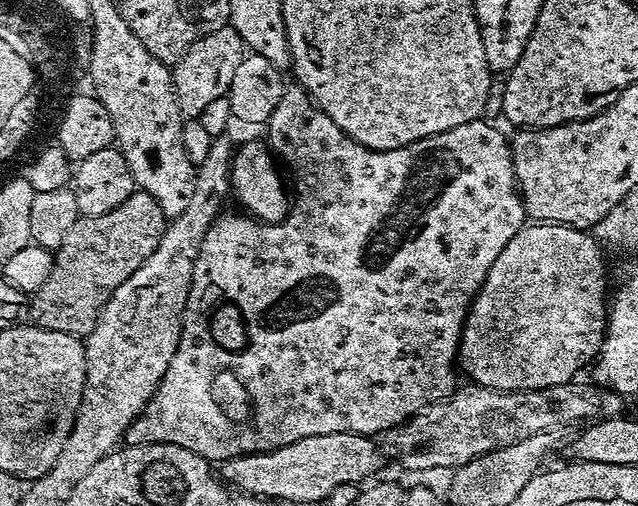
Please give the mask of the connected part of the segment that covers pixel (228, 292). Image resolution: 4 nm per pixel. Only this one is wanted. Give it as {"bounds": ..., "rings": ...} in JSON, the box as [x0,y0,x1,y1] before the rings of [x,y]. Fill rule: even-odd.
{"bounds":[127,85,527,465],"rings":[[[293,85],[293,86],[290,86],[290,87],[289,87],[289,88],[288,88],[288,89],[287,89],[287,90],[286,90],[286,91],[285,91],[285,92],[284,92],[284,93],[283,93],[283,97],[282,97],[282,98],[281,98],[281,100],[280,100],[280,101],[279,101],[279,105],[275,105],[275,113],[271,113],[271,117],[270,117],[270,118],[269,118],[269,122],[268,122],[268,124],[267,124],[267,130],[269,130],[269,143],[268,143],[268,142],[267,142],[267,147],[268,147],[268,150],[269,150],[269,151],[270,151],[270,152],[272,152],[272,154],[273,154],[273,155],[274,155],[274,156],[276,156],[276,158],[277,158],[277,159],[278,159],[278,160],[280,160],[280,162],[281,162],[281,163],[282,163],[282,164],[284,164],[284,163],[283,163],[283,162],[285,162],[285,163],[286,163],[286,165],[287,165],[287,166],[289,166],[289,171],[290,171],[290,173],[291,173],[291,174],[293,174],[293,187],[292,187],[292,183],[291,183],[291,191],[292,191],[292,194],[293,194],[293,195],[294,195],[294,196],[295,196],[295,198],[294,198],[294,199],[293,199],[293,200],[292,200],[292,203],[291,203],[291,210],[290,210],[290,212],[289,212],[289,214],[288,214],[288,216],[287,216],[287,218],[286,218],[286,219],[285,219],[285,220],[284,220],[284,222],[282,222],[282,223],[280,223],[280,224],[274,224],[274,225],[262,225],[262,224],[261,224],[261,223],[260,223],[260,222],[257,222],[257,221],[256,221],[256,220],[255,220],[255,219],[253,219],[253,218],[251,218],[251,217],[250,217],[250,216],[249,216],[249,215],[248,215],[248,214],[245,214],[245,213],[240,213],[240,214],[241,214],[241,215],[225,215],[225,214],[226,214],[226,213],[221,213],[221,214],[218,214],[218,216],[217,216],[217,219],[216,219],[216,220],[215,220],[215,222],[214,222],[214,223],[212,223],[212,225],[211,225],[211,226],[210,226],[210,227],[209,227],[209,232],[207,232],[207,234],[206,234],[206,235],[205,235],[205,236],[204,236],[204,237],[203,237],[203,245],[202,245],[202,246],[201,246],[201,248],[200,248],[200,249],[199,249],[199,257],[198,257],[198,258],[197,258],[197,264],[196,264],[196,265],[195,265],[195,269],[194,269],[194,270],[193,270],[193,276],[192,276],[192,277],[191,277],[191,285],[190,285],[190,286],[189,286],[189,296],[188,296],[188,297],[186,297],[186,299],[185,299],[185,300],[184,300],[184,301],[183,301],[183,318],[182,318],[182,321],[181,321],[181,336],[179,336],[179,337],[178,337],[178,339],[177,339],[177,348],[176,348],[176,349],[175,349],[175,353],[174,353],[174,354],[173,354],[173,356],[172,356],[172,357],[171,357],[171,361],[170,361],[170,362],[169,362],[169,364],[168,364],[168,365],[167,365],[167,369],[166,369],[166,370],[165,370],[165,372],[164,372],[164,373],[163,373],[163,377],[162,377],[162,378],[161,378],[161,380],[160,380],[160,381],[159,381],[159,385],[158,385],[158,386],[157,386],[157,390],[156,390],[156,391],[154,391],[154,393],[153,393],[153,396],[151,396],[151,398],[149,398],[149,401],[148,401],[148,403],[146,403],[146,404],[145,404],[145,410],[144,410],[144,411],[142,411],[142,412],[141,412],[141,414],[140,414],[140,415],[138,415],[138,416],[137,416],[137,418],[136,418],[136,419],[134,419],[134,420],[133,420],[133,426],[132,426],[132,427],[130,427],[130,428],[129,428],[129,430],[128,430],[128,432],[127,432],[127,435],[128,435],[128,438],[129,438],[129,439],[130,439],[130,440],[131,440],[131,439],[132,439],[132,438],[133,438],[133,439],[134,439],[134,441],[135,441],[135,442],[137,442],[137,443],[170,443],[170,445],[171,445],[171,446],[173,446],[173,447],[182,447],[182,449],[183,449],[183,450],[185,450],[185,451],[190,451],[190,453],[191,453],[191,454],[193,454],[193,455],[198,455],[198,457],[199,457],[199,458],[201,458],[201,459],[210,459],[210,461],[211,461],[211,462],[213,462],[213,463],[218,463],[218,465],[221,465],[221,464],[224,464],[224,463],[225,463],[225,462],[226,462],[226,461],[232,461],[232,460],[234,460],[234,459],[236,459],[236,458],[238,458],[238,456],[240,456],[240,455],[241,455],[241,454],[242,454],[242,453],[253,453],[253,452],[256,452],[256,451],[257,451],[257,450],[258,450],[258,448],[260,448],[260,447],[257,447],[257,446],[259,446],[259,445],[260,445],[260,443],[261,443],[261,431],[260,431],[260,429],[259,429],[259,428],[257,428],[257,427],[269,427],[269,426],[271,426],[271,425],[272,425],[272,423],[273,423],[273,444],[272,444],[272,446],[273,446],[273,447],[274,447],[274,448],[279,448],[279,447],[286,447],[286,446],[287,446],[287,445],[291,445],[291,444],[292,444],[292,443],[294,443],[294,442],[295,442],[295,441],[303,441],[303,440],[304,440],[304,439],[306,439],[306,438],[307,438],[307,437],[323,437],[323,436],[324,436],[324,435],[364,435],[364,436],[366,436],[366,437],[374,437],[374,436],[373,436],[373,435],[377,435],[377,434],[379,434],[379,433],[380,433],[380,431],[382,431],[382,433],[385,433],[385,432],[388,432],[388,431],[389,431],[389,430],[390,430],[390,429],[393,429],[393,428],[396,428],[396,427],[397,427],[397,426],[398,426],[398,425],[400,425],[400,424],[402,424],[402,423],[404,423],[404,422],[405,422],[405,420],[407,420],[407,419],[409,419],[409,418],[410,418],[410,417],[412,417],[412,416],[413,416],[413,415],[414,415],[414,414],[415,414],[415,413],[419,413],[419,412],[420,412],[420,411],[421,411],[421,410],[422,410],[422,409],[424,409],[424,408],[425,408],[425,407],[426,407],[426,406],[427,406],[427,405],[428,405],[428,404],[429,404],[429,403],[435,403],[435,402],[437,402],[437,400],[439,400],[439,399],[447,399],[447,398],[449,398],[449,396],[450,396],[450,395],[452,395],[452,394],[453,394],[453,392],[454,392],[454,391],[456,391],[456,390],[458,390],[458,387],[459,387],[459,382],[458,382],[458,383],[457,383],[457,375],[456,375],[456,373],[455,373],[455,372],[453,372],[453,362],[454,362],[454,363],[455,363],[455,364],[456,364],[456,363],[457,363],[457,362],[458,362],[458,359],[459,359],[459,348],[460,348],[460,345],[461,345],[461,330],[462,330],[462,329],[463,329],[463,328],[465,328],[465,318],[466,318],[466,317],[468,317],[468,316],[469,316],[469,314],[471,314],[471,308],[472,308],[472,306],[473,306],[473,301],[474,301],[474,299],[476,299],[476,297],[477,297],[477,293],[478,293],[478,291],[480,291],[480,289],[481,289],[481,286],[482,286],[482,285],[483,285],[483,281],[484,281],[484,280],[485,280],[485,278],[486,278],[486,277],[487,277],[487,273],[488,273],[488,272],[489,272],[489,270],[490,270],[490,269],[491,269],[491,265],[495,265],[495,257],[499,257],[499,253],[503,253],[503,249],[504,249],[504,248],[505,248],[505,246],[506,246],[506,245],[507,245],[507,241],[511,241],[511,237],[515,237],[515,233],[519,233],[519,232],[520,232],[520,231],[521,231],[521,228],[522,228],[522,227],[524,227],[524,226],[526,226],[526,223],[527,223],[527,216],[526,216],[526,213],[525,213],[525,207],[524,207],[524,204],[523,204],[523,203],[522,203],[522,202],[521,202],[521,197],[520,197],[520,194],[519,194],[519,192],[518,192],[518,190],[517,190],[517,188],[516,188],[516,186],[515,186],[515,180],[514,180],[514,177],[513,177],[513,158],[512,158],[512,156],[511,156],[511,143],[510,143],[510,140],[509,140],[509,139],[508,139],[508,138],[506,138],[506,139],[504,139],[504,137],[503,137],[503,136],[501,136],[501,135],[500,135],[500,133],[499,133],[499,132],[497,132],[497,131],[496,131],[496,129],[495,129],[495,128],[493,128],[493,127],[492,127],[492,125],[491,125],[491,124],[489,124],[489,123],[485,123],[485,122],[486,122],[486,120],[485,120],[485,119],[484,119],[484,118],[479,118],[479,119],[476,119],[476,120],[475,120],[475,121],[471,121],[471,122],[470,122],[470,123],[468,123],[468,124],[467,124],[467,125],[459,125],[459,126],[458,126],[458,127],[456,127],[456,128],[455,128],[455,129],[447,129],[447,130],[446,130],[446,131],[444,131],[444,132],[443,132],[443,133],[435,133],[435,134],[434,134],[434,135],[432,135],[432,136],[431,136],[431,137],[423,137],[423,138],[422,138],[422,139],[420,139],[420,140],[419,140],[419,141],[415,141],[415,142],[414,142],[414,143],[408,143],[408,144],[407,144],[407,146],[406,146],[406,147],[400,147],[400,148],[399,148],[399,149],[393,149],[393,150],[391,150],[391,151],[371,151],[371,150],[369,150],[369,148],[368,148],[368,147],[362,147],[362,146],[361,146],[361,144],[360,144],[360,143],[355,143],[355,142],[353,142],[353,140],[352,140],[352,139],[350,139],[350,138],[348,138],[348,137],[346,137],[346,136],[344,136],[344,135],[342,135],[342,134],[341,134],[341,131],[340,131],[340,129],[339,129],[339,128],[338,128],[338,127],[337,127],[337,126],[335,126],[335,125],[334,125],[334,124],[333,124],[333,123],[332,123],[332,122],[330,122],[330,120],[329,120],[329,119],[326,119],[326,118],[325,118],[325,116],[324,116],[324,115],[322,115],[322,113],[321,113],[321,111],[320,111],[320,110],[319,110],[319,108],[318,108],[318,107],[317,107],[317,105],[316,105],[316,103],[314,103],[314,102],[312,102],[312,101],[311,101],[311,100],[310,100],[310,98],[309,98],[309,96],[308,96],[308,95],[306,95],[306,94],[305,94],[305,92],[304,92],[304,91],[302,91],[302,90],[301,90],[301,88],[300,88],[300,87],[298,87],[298,86],[296,86],[296,85]],[[237,375],[242,375],[242,377],[243,377],[243,378],[245,378],[245,379],[250,379],[250,381],[251,381],[251,382],[253,382],[253,383],[273,383],[273,395],[272,395],[272,393],[271,393],[271,392],[269,392],[269,391],[257,391],[257,392],[255,392],[255,393],[254,393],[254,395],[253,395],[253,411],[254,411],[254,413],[255,413],[255,414],[257,414],[257,416],[255,416],[255,417],[254,417],[254,419],[253,419],[253,423],[254,423],[254,425],[255,425],[255,426],[257,426],[257,427],[248,427],[248,425],[247,425],[247,424],[245,424],[245,422],[247,422],[247,421],[248,421],[248,419],[249,419],[249,391],[248,391],[248,389],[247,389],[247,388],[245,388],[245,383],[244,383],[244,381],[243,381],[243,380],[241,380],[241,379],[240,379],[240,377],[239,377],[239,376],[237,376]]]}

